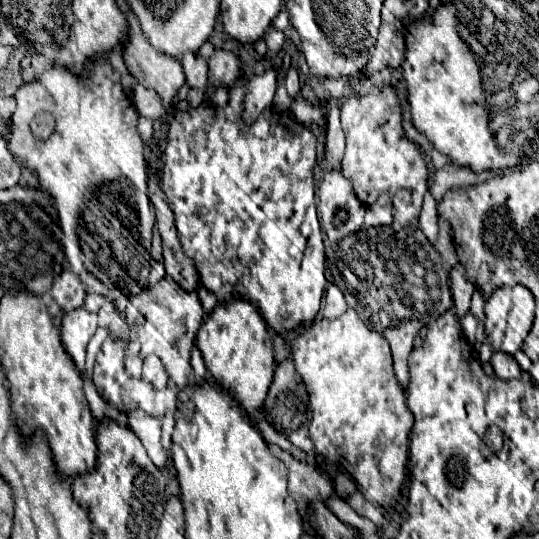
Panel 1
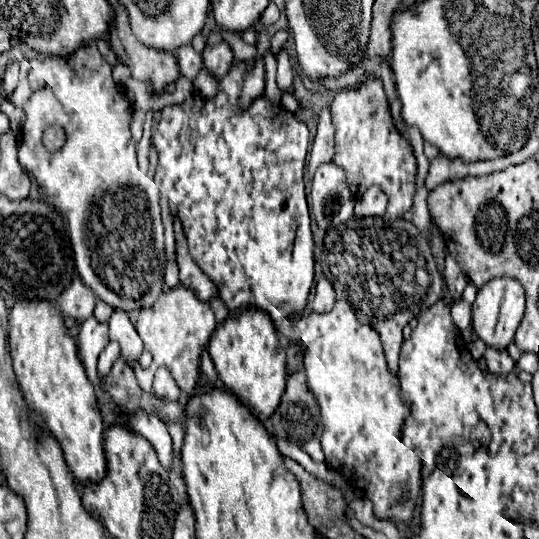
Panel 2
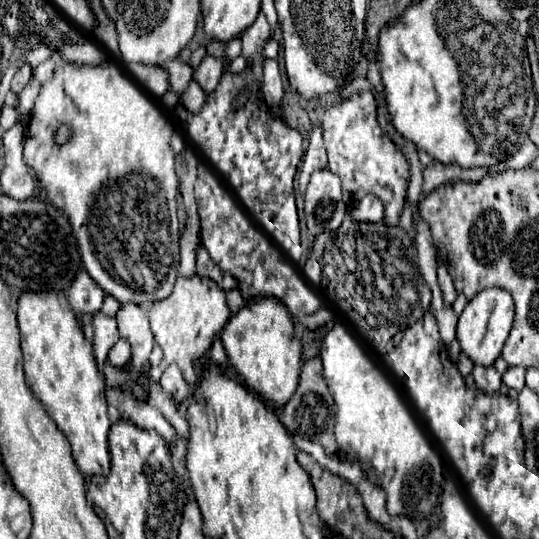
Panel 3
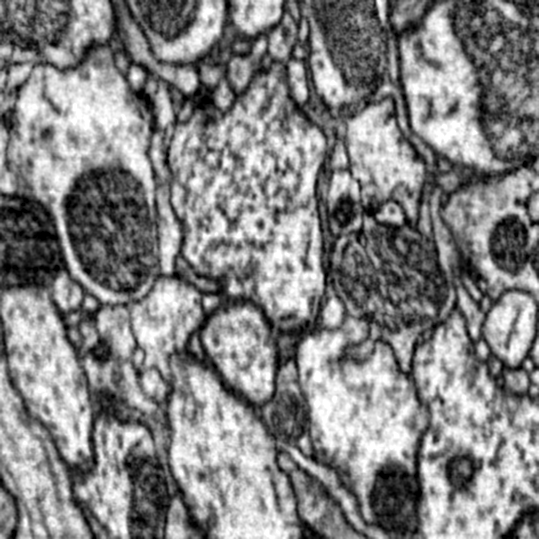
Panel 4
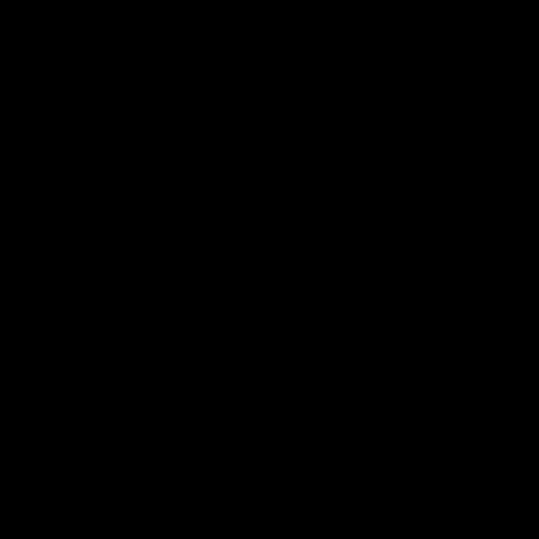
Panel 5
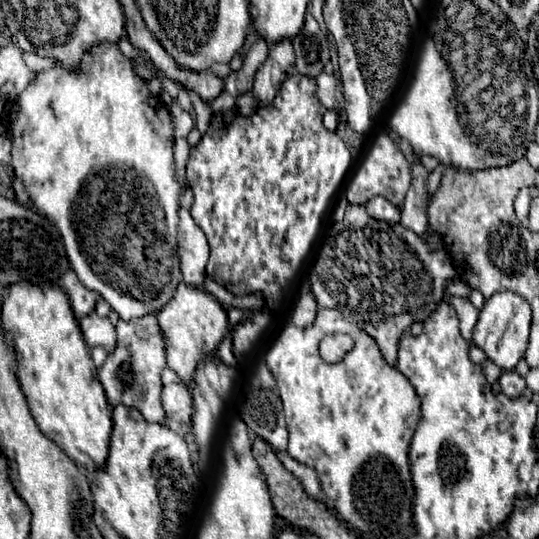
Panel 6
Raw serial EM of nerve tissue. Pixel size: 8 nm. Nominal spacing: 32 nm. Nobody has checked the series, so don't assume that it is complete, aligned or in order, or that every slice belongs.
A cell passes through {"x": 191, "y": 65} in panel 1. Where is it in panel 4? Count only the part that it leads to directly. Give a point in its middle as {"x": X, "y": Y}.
{"x": 211, "y": 76}

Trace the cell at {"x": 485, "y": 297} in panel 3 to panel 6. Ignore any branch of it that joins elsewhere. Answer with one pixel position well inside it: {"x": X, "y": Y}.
{"x": 504, "y": 326}

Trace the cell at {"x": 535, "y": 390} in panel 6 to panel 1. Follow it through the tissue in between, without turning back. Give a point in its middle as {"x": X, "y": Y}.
{"x": 538, "y": 370}

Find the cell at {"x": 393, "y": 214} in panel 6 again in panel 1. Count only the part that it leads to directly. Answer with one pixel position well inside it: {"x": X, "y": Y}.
{"x": 381, "y": 213}

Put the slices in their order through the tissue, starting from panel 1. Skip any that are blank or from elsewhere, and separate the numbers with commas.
1, 2, 3, 4, 6

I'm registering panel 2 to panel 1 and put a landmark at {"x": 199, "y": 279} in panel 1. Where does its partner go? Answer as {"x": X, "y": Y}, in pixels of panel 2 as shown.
{"x": 210, "y": 288}

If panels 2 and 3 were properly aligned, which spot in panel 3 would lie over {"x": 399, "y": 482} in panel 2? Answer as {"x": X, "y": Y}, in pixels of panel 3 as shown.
{"x": 416, "y": 468}

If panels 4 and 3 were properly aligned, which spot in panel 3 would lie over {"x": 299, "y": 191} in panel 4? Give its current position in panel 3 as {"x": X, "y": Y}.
{"x": 276, "y": 191}

